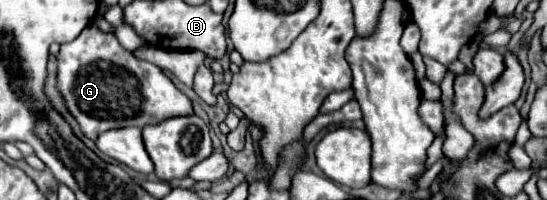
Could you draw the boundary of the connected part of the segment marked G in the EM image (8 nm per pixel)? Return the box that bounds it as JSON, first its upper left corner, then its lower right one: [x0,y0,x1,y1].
[57,26,193,140]

